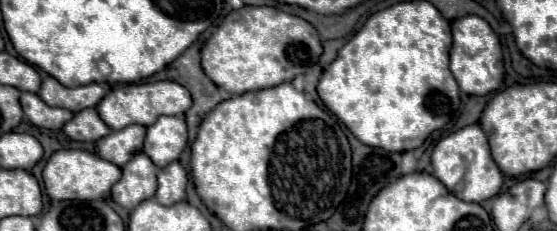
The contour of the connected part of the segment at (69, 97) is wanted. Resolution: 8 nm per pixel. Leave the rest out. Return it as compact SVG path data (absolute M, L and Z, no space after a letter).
M46 78L38 90L38 96L48 104L48 106L58 106L66 108L70 112L78 112L84 108L96 106L106 94L106 86L102 84L84 84L76 88L66 88L62 86L56 78Z

